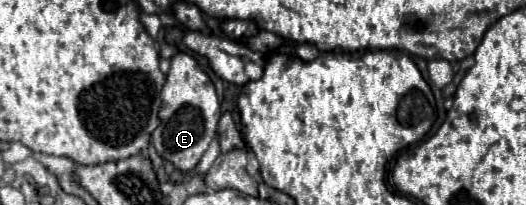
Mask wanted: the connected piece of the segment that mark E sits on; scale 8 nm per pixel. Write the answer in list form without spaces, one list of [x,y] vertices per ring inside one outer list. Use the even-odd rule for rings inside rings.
[[[177,52],[171,58],[171,70],[167,74],[161,98],[161,124],[153,132],[153,146],[157,148],[163,160],[169,160],[175,164],[175,168],[189,172],[197,166],[197,162],[201,160],[203,152],[207,150],[217,132],[221,106],[217,100],[215,86],[193,56],[189,56],[187,52]]]

